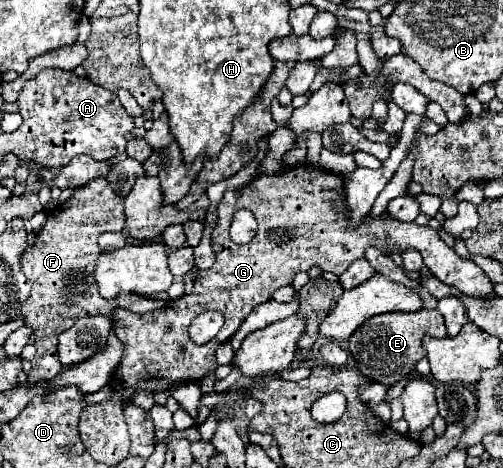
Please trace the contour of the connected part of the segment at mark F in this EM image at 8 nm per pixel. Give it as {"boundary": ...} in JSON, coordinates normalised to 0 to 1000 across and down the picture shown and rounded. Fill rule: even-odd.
{"boundary":[[[209,380],[153,402],[145,419],[93,457],[93,474],[70,509],[70,521],[54,530],[42,547],[42,577],[62,603],[62,628],[50,641],[46,675],[50,692],[66,701],[74,756],[66,782],[54,795],[54,821],[74,821],[85,812],[105,812],[121,795],[121,774],[113,765],[117,714],[137,705],[157,679],[173,675],[213,675],[225,679],[233,658],[252,658],[266,669],[302,667],[324,656],[328,641],[286,637],[262,626],[243,626],[241,637],[201,637],[193,603],[185,594],[185,560],[201,538],[193,509],[205,496],[241,496],[249,487],[245,423],[233,419]]]}

